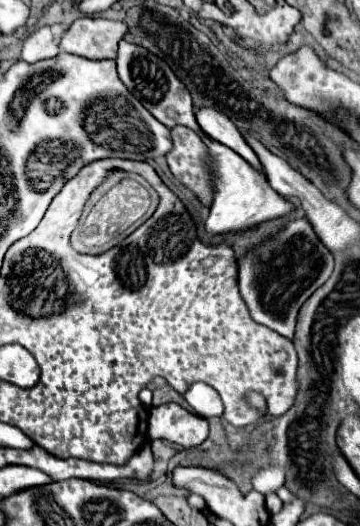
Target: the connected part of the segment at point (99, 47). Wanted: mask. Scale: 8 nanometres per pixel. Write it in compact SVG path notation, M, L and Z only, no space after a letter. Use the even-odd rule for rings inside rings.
M95 17L77 19L63 35L61 47L67 53L87 59L115 59L117 43L127 35L125 21Z

